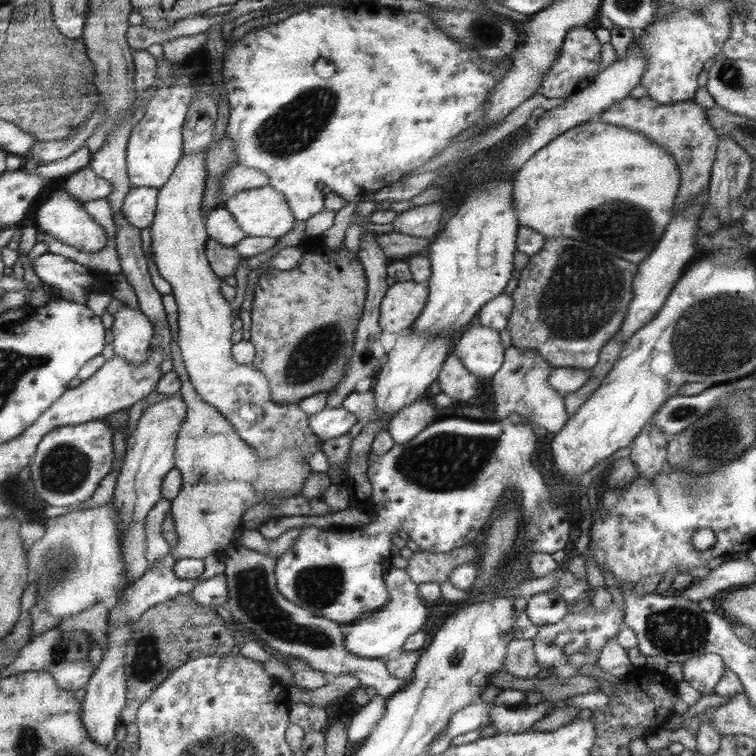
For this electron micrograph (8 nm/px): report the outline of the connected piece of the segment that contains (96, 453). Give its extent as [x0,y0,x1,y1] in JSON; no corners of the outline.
[29,420,113,506]

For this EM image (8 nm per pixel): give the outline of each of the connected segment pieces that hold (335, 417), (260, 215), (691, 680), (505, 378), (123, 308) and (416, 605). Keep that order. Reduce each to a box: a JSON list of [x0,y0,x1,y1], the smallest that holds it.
[[309,406,357,441],[224,186,294,238],[682,652,724,696],[491,345,567,432],[110,305,154,365],[343,566,427,659]]

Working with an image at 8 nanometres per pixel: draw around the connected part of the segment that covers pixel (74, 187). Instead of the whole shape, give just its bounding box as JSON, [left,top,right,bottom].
[66,165,111,203]

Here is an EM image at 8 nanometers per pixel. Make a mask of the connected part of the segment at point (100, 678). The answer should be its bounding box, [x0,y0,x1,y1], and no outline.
[83,624,131,746]

